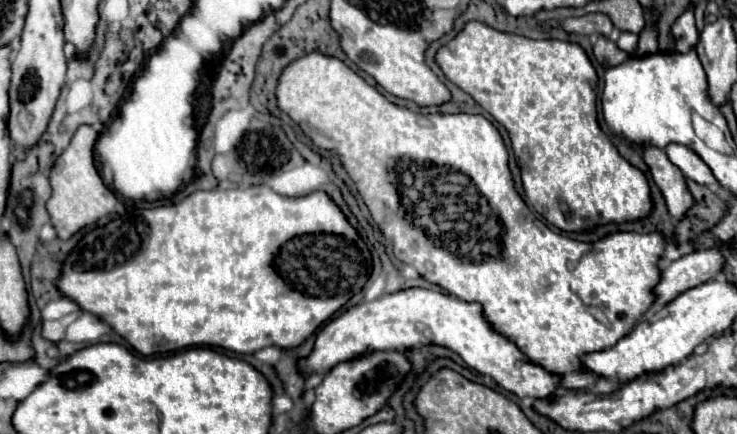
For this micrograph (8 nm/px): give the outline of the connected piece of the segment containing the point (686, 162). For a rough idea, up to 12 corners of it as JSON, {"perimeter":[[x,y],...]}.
{"perimeter":[[665,148],[667,158],[697,184],[713,184],[707,164],[689,148]]}

